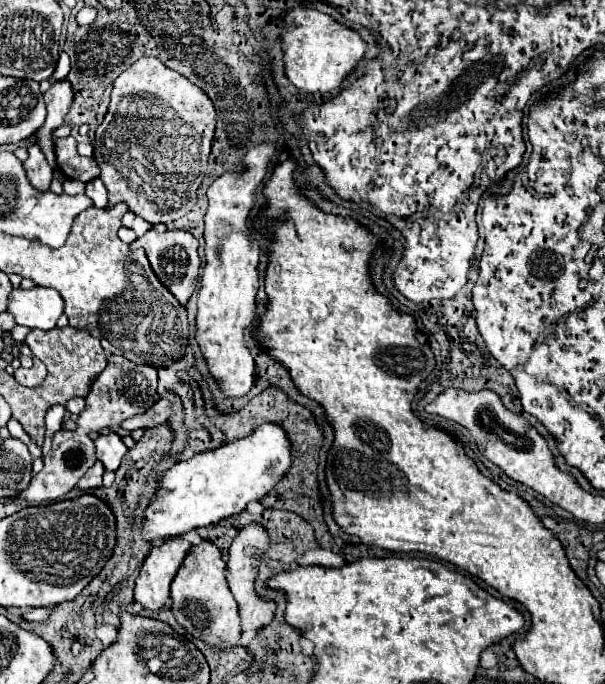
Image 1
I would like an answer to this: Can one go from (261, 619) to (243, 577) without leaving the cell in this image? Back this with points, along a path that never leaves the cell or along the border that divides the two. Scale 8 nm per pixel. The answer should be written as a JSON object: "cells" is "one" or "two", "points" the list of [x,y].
{"cells":"one","points":[[249,598]]}

